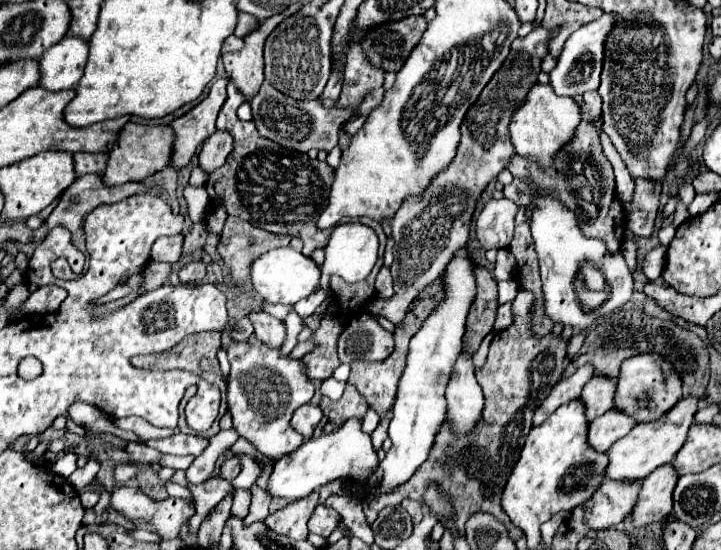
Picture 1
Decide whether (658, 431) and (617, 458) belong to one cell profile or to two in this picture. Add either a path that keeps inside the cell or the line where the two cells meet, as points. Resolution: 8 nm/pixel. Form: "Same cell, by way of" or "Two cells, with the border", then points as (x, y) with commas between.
Same cell, by way of (640, 454)

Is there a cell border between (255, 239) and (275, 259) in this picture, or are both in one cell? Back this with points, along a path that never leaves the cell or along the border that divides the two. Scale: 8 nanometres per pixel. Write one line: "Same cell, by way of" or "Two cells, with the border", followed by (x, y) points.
Two cells, with the border (249, 282), (251, 279), (249, 265), (258, 256), (274, 248), (281, 247), (292, 247), (294, 250), (301, 252)

